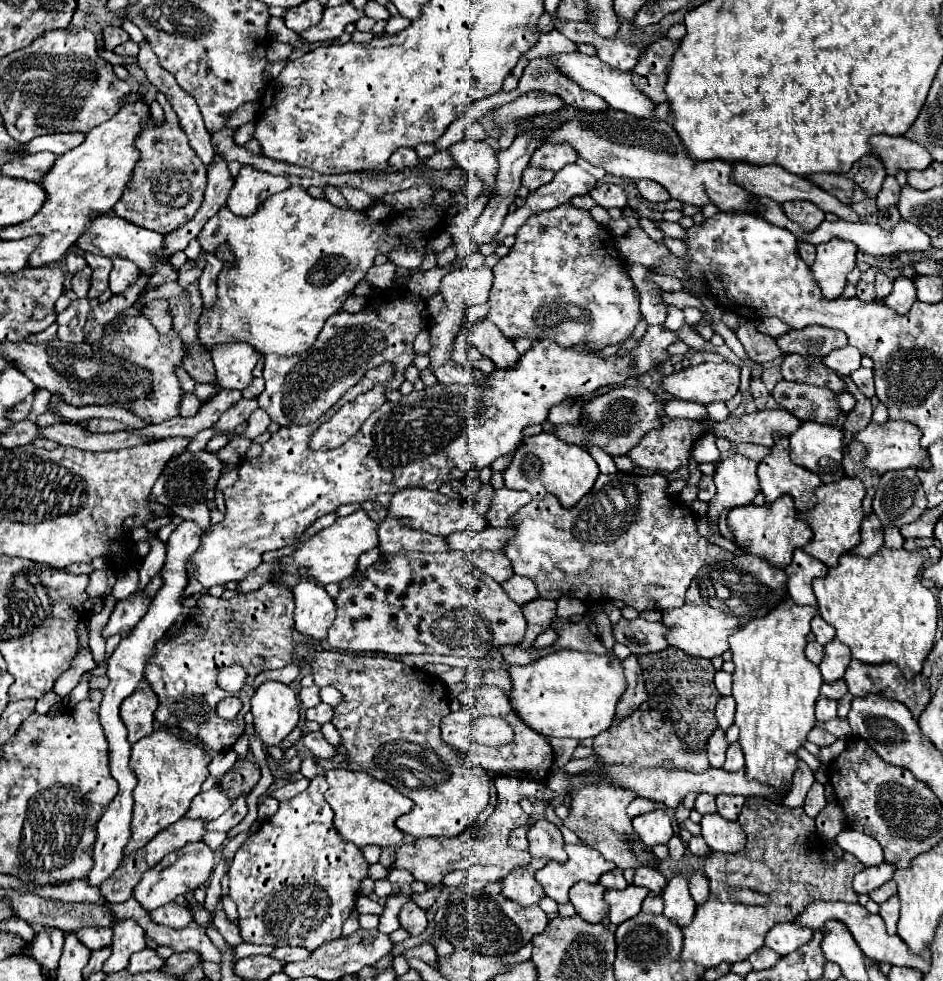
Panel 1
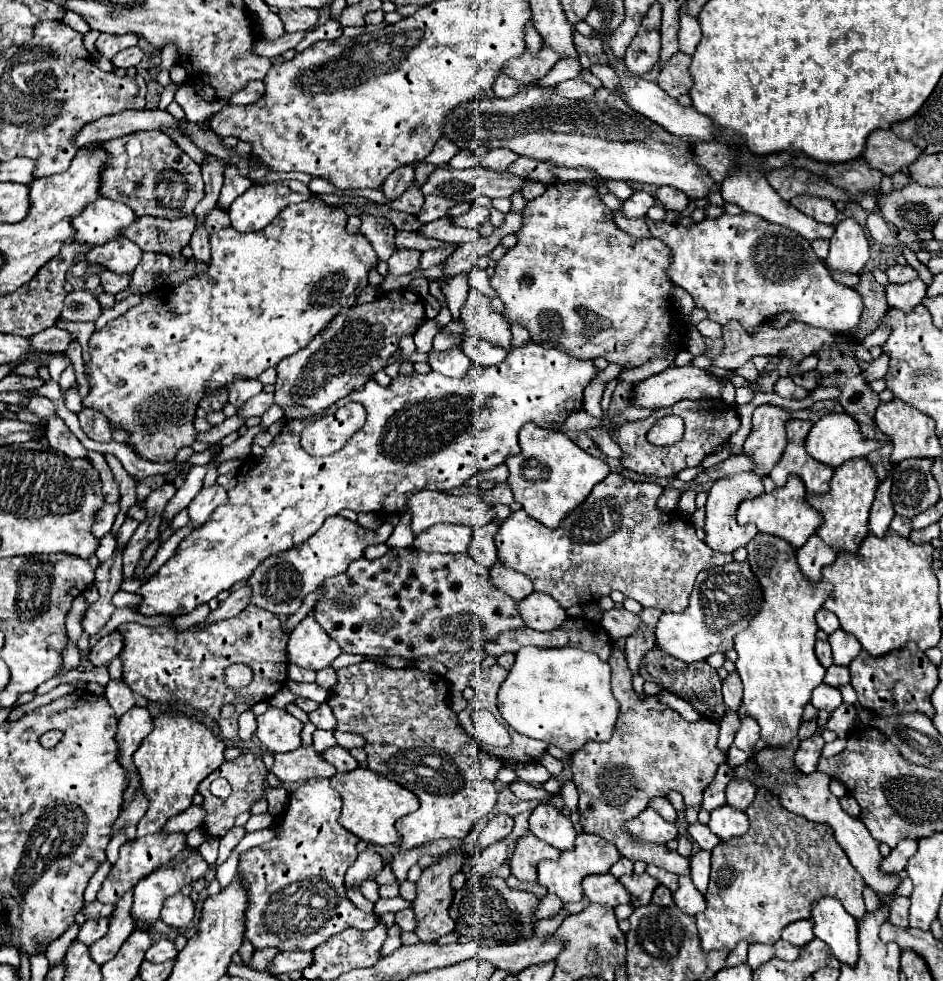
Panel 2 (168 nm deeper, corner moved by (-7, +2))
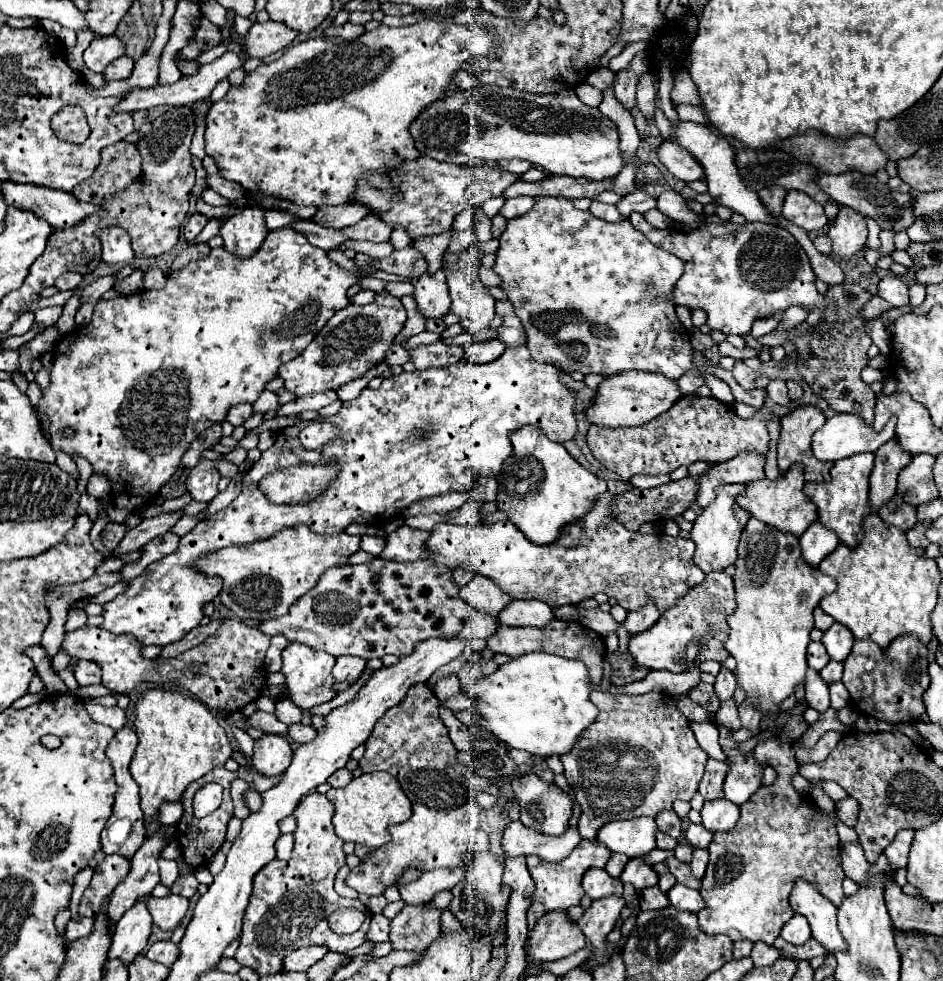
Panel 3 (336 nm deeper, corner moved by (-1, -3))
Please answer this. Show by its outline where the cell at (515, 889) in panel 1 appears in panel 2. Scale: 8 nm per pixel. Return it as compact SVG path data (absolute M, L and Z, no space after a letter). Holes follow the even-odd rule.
M526 832L518 838L516 850L510 858L512 874L522 882L536 882L536 864L546 858L560 858L560 850L546 844L544 840L536 838L532 832Z

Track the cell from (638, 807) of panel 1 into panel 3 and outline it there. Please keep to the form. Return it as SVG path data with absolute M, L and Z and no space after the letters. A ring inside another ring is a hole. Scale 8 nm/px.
M670 809L670 811L660 811L656 815L656 823L658 823L658 829L674 839L678 839L682 835L682 827L680 827L680 817Z

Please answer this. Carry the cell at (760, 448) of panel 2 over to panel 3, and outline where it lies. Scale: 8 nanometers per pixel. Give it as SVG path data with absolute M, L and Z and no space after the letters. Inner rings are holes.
M742 451L730 461L718 463L714 469L710 469L702 479L700 479L700 489L696 503L700 507L706 507L714 501L714 489L726 483L752 483L764 479L764 463L766 457L756 451Z

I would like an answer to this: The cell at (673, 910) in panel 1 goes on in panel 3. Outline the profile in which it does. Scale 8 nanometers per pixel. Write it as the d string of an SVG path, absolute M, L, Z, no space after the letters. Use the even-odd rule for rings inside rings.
M676 883L668 891L668 899L670 899L670 905L676 907L678 911L698 913L700 909L704 909L704 899L700 897L700 891L698 889L690 889L686 885L680 885L680 883Z

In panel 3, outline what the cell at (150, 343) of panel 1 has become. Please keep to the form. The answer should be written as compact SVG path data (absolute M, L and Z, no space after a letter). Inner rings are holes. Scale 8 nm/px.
M282 227L282 229L270 231L268 239L264 239L264 247L260 247L260 251L256 251L256 255L252 255L252 259L236 259L236 255L228 255L228 251L224 247L214 247L206 259L194 261L180 271L168 271L166 285L158 291L142 289L128 297L118 297L118 299L110 299L110 301L100 299L94 309L94 317L92 317L90 325L64 335L60 339L62 343L58 341L58 345L54 347L54 369L50 373L50 387L42 391L44 397L40 399L40 403L36 407L36 411L46 413L50 419L50 443L52 443L54 451L62 449L70 455L80 453L82 457L86 457L92 463L96 473L106 473L112 483L118 483L122 479L126 483L126 487L124 487L126 493L122 493L120 497L114 497L114 503L118 507L128 509L128 511L144 507L152 499L152 495L156 495L160 491L160 487L174 475L174 471L180 465L182 455L186 453L188 445L196 439L196 435L200 431L204 431L206 427L210 427L212 423L224 421L226 413L232 405L254 403L258 399L258 395L264 391L264 385L278 375L278 367L282 363L298 357L306 349L306 345L320 333L320 329L326 325L326 321L336 311L344 309L350 303L346 293L356 281L358 281L358 277L354 273L346 271L344 267L332 263L324 249L310 245L308 239L304 237L304 233L298 233L292 227ZM66 429L74 429L76 431L74 437L66 437L64 435Z

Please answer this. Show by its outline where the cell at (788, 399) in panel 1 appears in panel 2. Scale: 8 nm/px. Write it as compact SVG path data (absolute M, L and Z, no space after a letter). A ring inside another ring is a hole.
M790 376L778 378L778 382L774 384L774 392L776 392L778 396L782 396L782 398L796 398L796 400L802 400L802 398L808 396L808 392L802 390L800 386L796 386Z

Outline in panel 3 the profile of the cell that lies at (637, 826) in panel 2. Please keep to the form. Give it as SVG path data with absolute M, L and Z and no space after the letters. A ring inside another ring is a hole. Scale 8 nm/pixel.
M636 817L628 821L606 823L598 831L598 841L614 853L624 853L630 859L644 857L656 849L656 821L652 817Z

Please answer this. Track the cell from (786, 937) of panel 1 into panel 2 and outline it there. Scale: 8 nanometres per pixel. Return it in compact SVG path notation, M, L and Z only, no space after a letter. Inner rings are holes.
M798 920L782 930L782 940L792 942L794 946L806 946L814 938L812 934L812 922L810 920Z

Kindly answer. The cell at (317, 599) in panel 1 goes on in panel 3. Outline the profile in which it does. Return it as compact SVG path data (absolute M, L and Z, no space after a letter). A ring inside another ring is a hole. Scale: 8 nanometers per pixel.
M290 643L284 651L282 651L282 673L286 677L286 687L290 691L290 699L300 707L300 709L310 709L316 705L322 705L326 701L330 701L334 697L334 693L330 691L330 685L334 683L330 677L330 671L334 667L334 657L324 653L324 651L316 651L304 643Z

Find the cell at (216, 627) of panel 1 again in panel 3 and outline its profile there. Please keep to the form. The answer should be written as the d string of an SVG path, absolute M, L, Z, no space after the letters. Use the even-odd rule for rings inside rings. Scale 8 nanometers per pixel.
M226 619L216 635L210 635L204 643L174 659L146 659L142 647L134 635L116 635L100 627L76 629L66 633L62 641L62 649L72 657L96 661L102 667L102 685L124 695L134 693L142 683L174 683L196 695L206 707L230 715L254 703L266 687L268 671L264 657L270 647L270 637L238 619Z

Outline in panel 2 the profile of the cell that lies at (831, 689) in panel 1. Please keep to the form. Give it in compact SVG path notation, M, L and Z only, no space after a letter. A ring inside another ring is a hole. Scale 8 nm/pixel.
M832 664L828 670L826 670L826 676L824 676L824 682L838 688L842 684L848 684L850 682L850 670L848 666L836 666Z

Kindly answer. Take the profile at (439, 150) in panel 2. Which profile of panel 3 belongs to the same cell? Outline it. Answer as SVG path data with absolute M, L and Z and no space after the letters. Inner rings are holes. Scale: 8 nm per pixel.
M362 203L356 205L336 205L336 207L320 207L314 215L316 223L330 225L330 227L346 227L358 223L362 217L368 215L368 207Z

